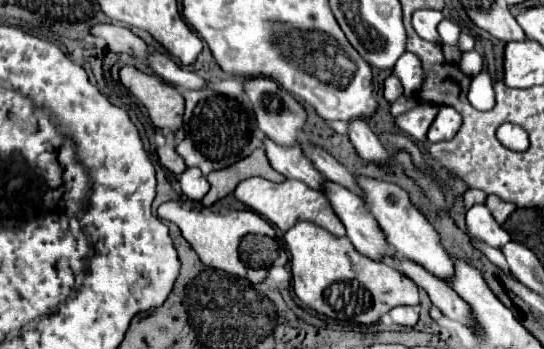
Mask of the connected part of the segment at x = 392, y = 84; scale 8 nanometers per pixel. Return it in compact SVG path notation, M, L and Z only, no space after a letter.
M387 76L387 80L385 80L385 92L383 92L385 100L387 100L389 104L393 104L401 94L403 94L403 86L401 86L399 78Z

